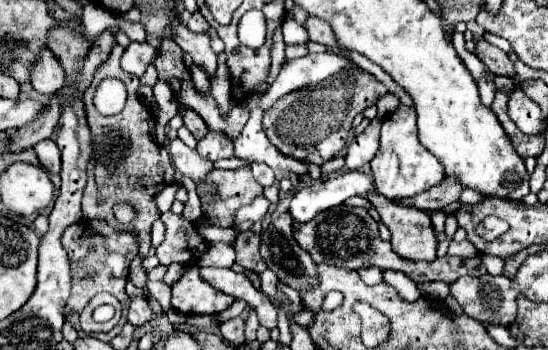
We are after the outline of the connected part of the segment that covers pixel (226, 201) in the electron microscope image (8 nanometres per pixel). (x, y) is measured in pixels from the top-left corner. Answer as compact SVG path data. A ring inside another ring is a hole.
M250 167L236 171L214 169L210 179L206 179L206 189L208 191L200 191L202 211L213 225L222 228L229 227L234 213L244 205L250 205L264 191L264 187L254 181ZM210 193L214 193L216 199L212 199Z

